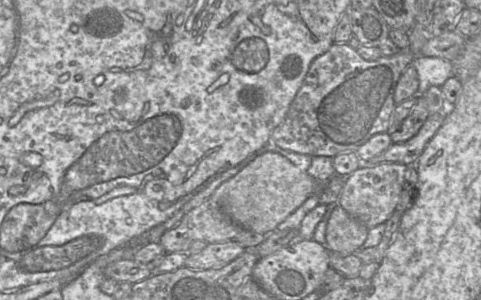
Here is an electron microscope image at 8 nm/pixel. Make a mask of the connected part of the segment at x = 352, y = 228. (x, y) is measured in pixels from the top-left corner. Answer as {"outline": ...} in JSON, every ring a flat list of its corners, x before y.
{"outline":[[340,205,331,212,326,225,325,247,330,252,349,255,356,252,365,242,368,228]]}

